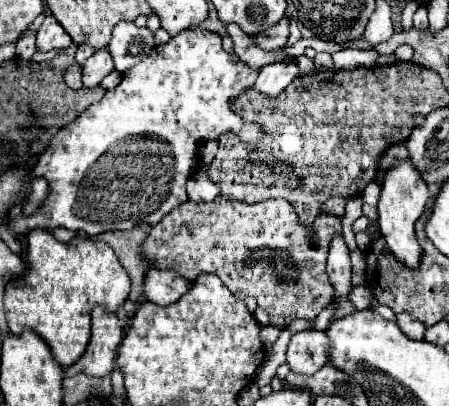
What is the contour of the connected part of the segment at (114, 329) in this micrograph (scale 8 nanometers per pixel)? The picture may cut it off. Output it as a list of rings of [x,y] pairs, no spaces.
[[[95,307],[91,311],[91,317],[93,329],[87,351],[67,371],[79,371],[89,377],[107,377],[115,369],[115,355],[123,339],[123,327],[119,325],[115,313],[107,313],[101,307]]]

